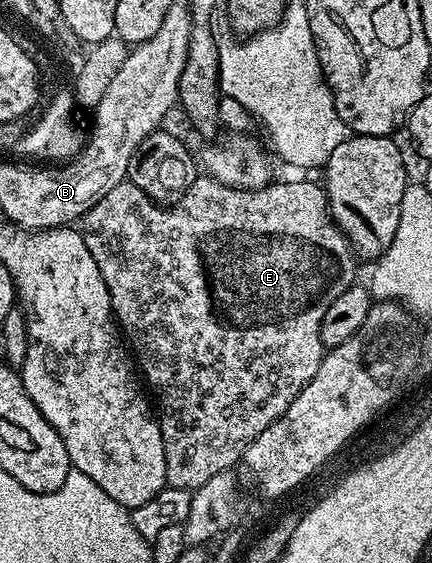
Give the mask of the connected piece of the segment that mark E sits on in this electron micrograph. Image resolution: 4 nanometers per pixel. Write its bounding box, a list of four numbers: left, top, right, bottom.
[82,174,357,490]

